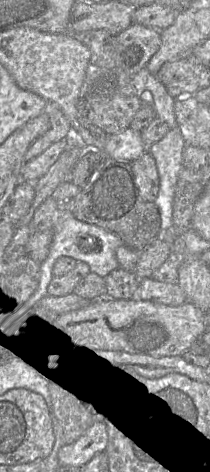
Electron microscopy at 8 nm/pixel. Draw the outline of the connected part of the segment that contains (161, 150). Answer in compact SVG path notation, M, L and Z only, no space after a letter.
M176 127L170 129L160 141L148 147L159 175L159 192L154 203L160 213L160 228L163 232L172 227L173 201L185 145L183 136Z

